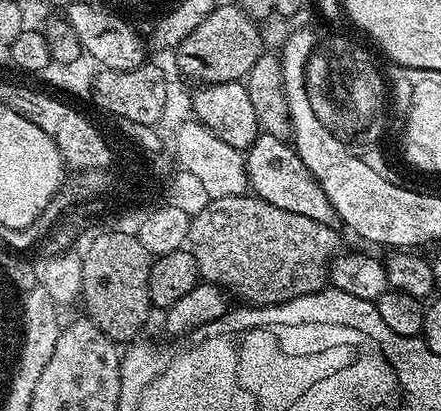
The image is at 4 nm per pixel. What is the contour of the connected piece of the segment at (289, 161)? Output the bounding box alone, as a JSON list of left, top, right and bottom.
[244,133,341,228]

